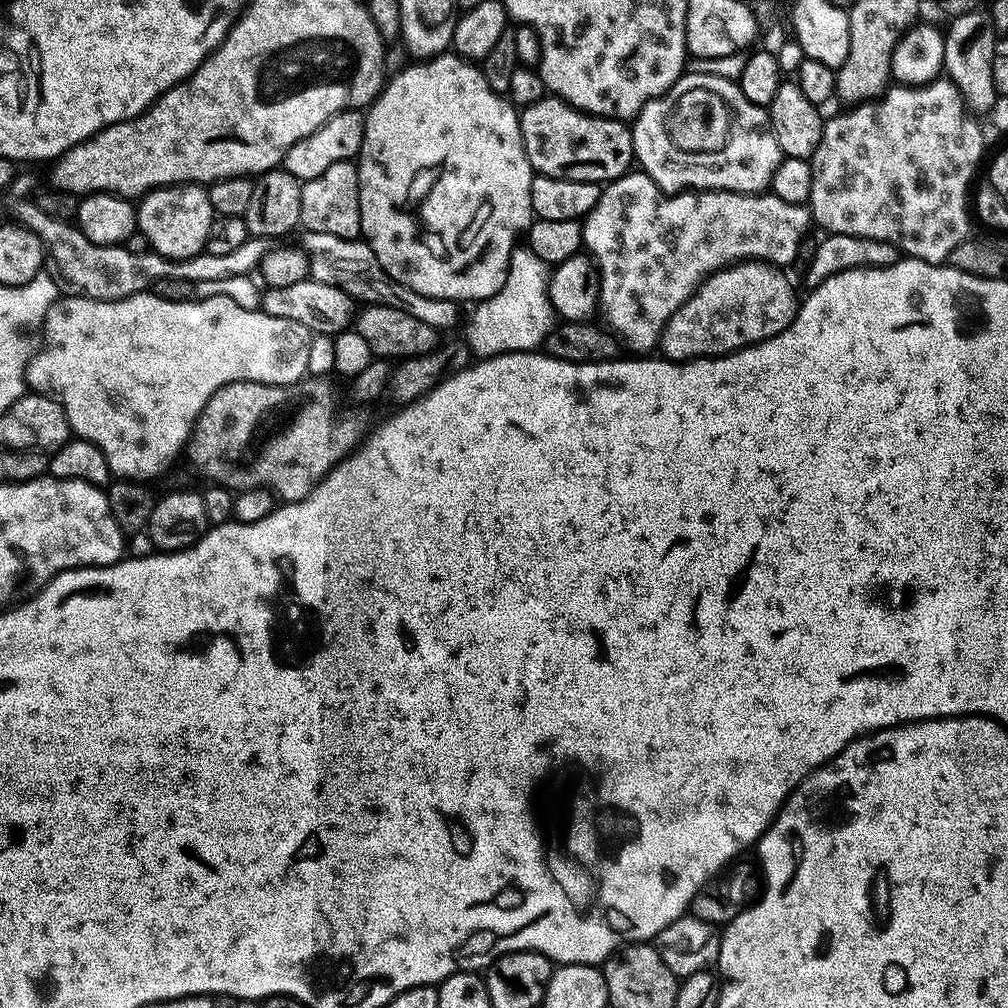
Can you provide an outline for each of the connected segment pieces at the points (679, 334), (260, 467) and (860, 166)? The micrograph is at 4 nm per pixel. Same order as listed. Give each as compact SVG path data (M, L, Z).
M759 261L741 262L731 268L723 268L708 276L700 284L700 289L666 322L664 332L658 345L663 359L666 360L699 360L706 356L726 356L740 348L749 348L752 344L762 342L766 338L774 338L774 334L782 334L794 322L798 307L798 296L792 284L783 276L779 267Z
M311 376L299 380L297 384L263 384L262 382L230 382L226 386L222 386L212 397L210 402L206 402L206 406L202 410L202 414L196 419L195 426L192 427L192 435L188 437L186 445L186 456L188 454L188 464L201 476L202 479L208 480L209 485L226 488L229 492L235 494L237 492L245 492L246 490L254 490L255 488L264 488L272 493L273 497L280 502L295 502L306 498L318 485L321 480L332 471L336 465L341 464L343 460L348 459L358 448L366 436L366 428L364 432L364 416L356 408L347 408L340 401L340 396L336 393L336 388L330 382L331 379L323 376Z
M937 78L929 84L915 86L892 86L879 98L865 100L840 112L837 116L828 116L824 121L822 138L810 157L812 181L807 207L810 209L815 227L825 228L825 233L834 235L857 235L858 238L877 239L878 242L888 242L897 248L905 257L921 260L927 264L944 264L948 255L962 241L969 239L968 216L970 220L970 189L973 187L972 175L984 156L984 132L975 115L964 101L958 86L947 78Z

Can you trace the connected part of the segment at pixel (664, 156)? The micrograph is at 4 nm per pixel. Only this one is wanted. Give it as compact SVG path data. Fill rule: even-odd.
M685 71L668 92L642 106L630 127L635 163L664 194L685 190L763 193L771 185L782 159L780 147L768 121L768 109L750 102L750 98L742 94L735 79L727 80L712 72Z

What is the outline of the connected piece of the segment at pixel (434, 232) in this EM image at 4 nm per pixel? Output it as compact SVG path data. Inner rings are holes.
M455 54L429 56L419 62L412 62L396 77L389 79L380 89L380 95L372 101L364 117L364 137L362 150L356 164L358 170L358 206L362 210L362 226L360 234L365 244L374 250L374 258L378 258L378 266L394 282L406 286L423 296L430 298L446 298L463 302L472 300L479 302L498 294L502 290L502 282L506 282L506 274L510 266L510 254L517 247L516 240L525 235L534 217L530 202L530 182L533 178L532 167L526 158L526 150L520 133L520 118L511 100L501 93L490 90L490 82L486 82L483 71L473 61L465 60Z

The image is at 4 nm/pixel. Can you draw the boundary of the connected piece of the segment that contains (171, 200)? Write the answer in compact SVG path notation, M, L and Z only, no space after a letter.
M169 184L166 188L154 188L139 197L134 212L138 230L149 240L151 251L168 260L185 260L203 252L212 219L214 213L208 189L199 184Z

